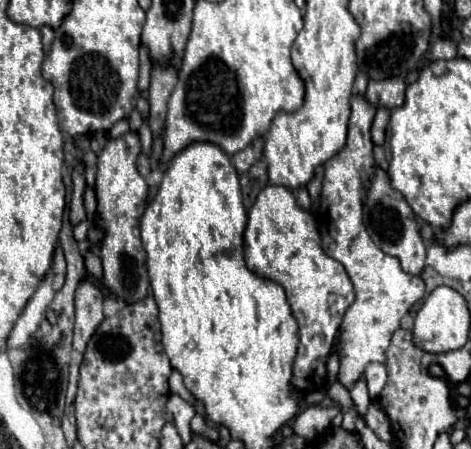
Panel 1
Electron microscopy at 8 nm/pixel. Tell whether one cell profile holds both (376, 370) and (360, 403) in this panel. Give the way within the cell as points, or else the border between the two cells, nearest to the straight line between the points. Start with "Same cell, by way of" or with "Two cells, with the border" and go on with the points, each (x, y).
Two cells, with the border (363, 376), (365, 378), (367, 389), (369, 392), (369, 397), (372, 399), (372, 402)

